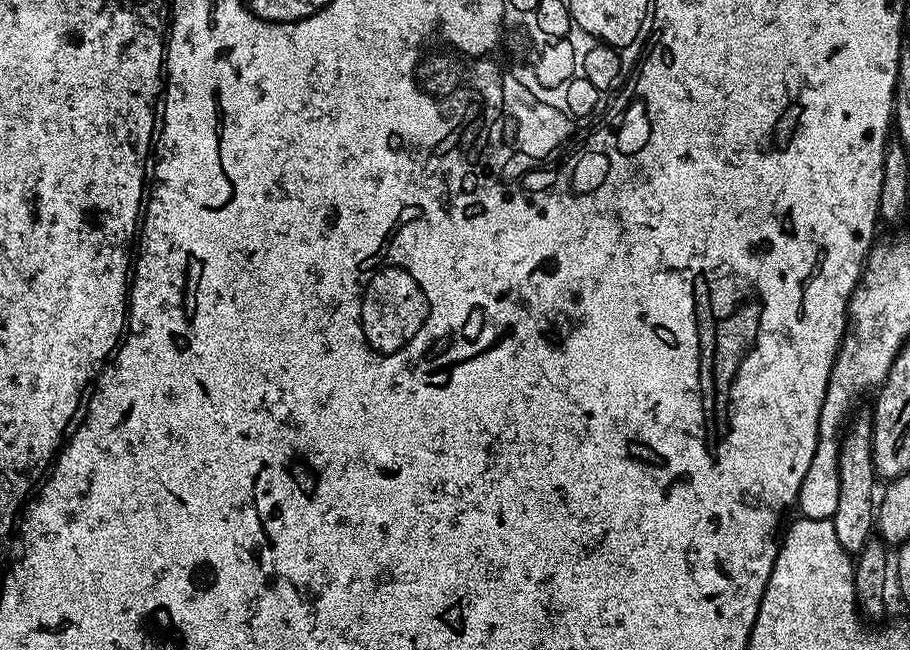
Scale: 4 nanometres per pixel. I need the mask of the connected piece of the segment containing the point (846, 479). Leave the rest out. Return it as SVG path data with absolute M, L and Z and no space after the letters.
M868 418L855 420L853 419L847 425L840 441L838 510L834 510L831 519L834 534L838 534L838 542L842 542L842 550L846 550L849 554L859 554L866 546L866 542L873 539L874 497L878 492L878 477L874 466L874 454L872 453L872 422Z

